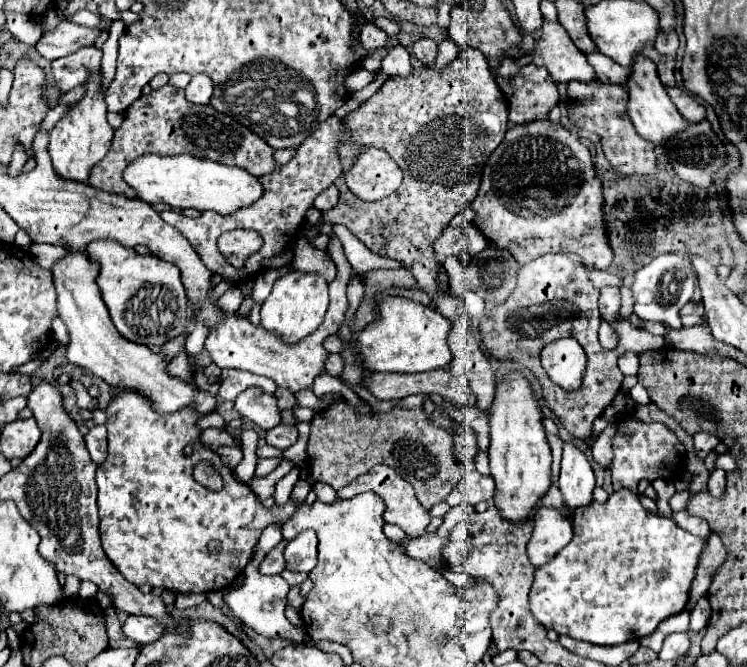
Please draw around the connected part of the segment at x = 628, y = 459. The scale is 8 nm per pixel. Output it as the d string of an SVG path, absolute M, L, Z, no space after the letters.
M626 414L618 424L616 424L616 434L612 436L612 462L610 462L610 472L612 472L612 486L614 490L620 488L630 488L636 490L638 482L642 478L646 480L678 480L684 474L684 460L676 450L678 438L672 434L672 430L666 424L646 424L634 418L632 414Z

